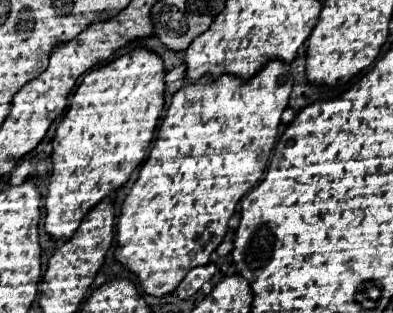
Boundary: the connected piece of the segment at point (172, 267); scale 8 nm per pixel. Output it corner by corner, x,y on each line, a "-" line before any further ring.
272,60
268,62
250,82
240,82
240,78
236,76
220,76
218,80
212,80
212,78
200,78
200,82
196,84
186,84
182,90
178,90
174,96
172,96
172,104
158,128
158,136
154,140
154,146
150,150
150,156
148,160
142,164
140,168
140,176
138,180
134,182
130,194
126,196
124,204
122,204
122,210
120,210
120,218
118,218
118,224
116,224
116,238
118,238
118,248
114,250
114,258
126,266
140,282
142,290
150,296
166,296
166,294
172,294
176,290
176,286
184,280
184,274
188,274
188,270
196,268
196,266
206,266
210,262
210,254
220,246
226,230
228,230
228,220
232,218
234,210
236,210
236,204
240,202
240,198
252,190
266,166
268,166
268,160
272,156
272,148
276,144
276,136
278,136
278,126
280,126
280,116
282,112
286,110
288,106
288,96
292,92
292,76
290,76
290,70
288,70
288,64
284,62
278,62
278,60

